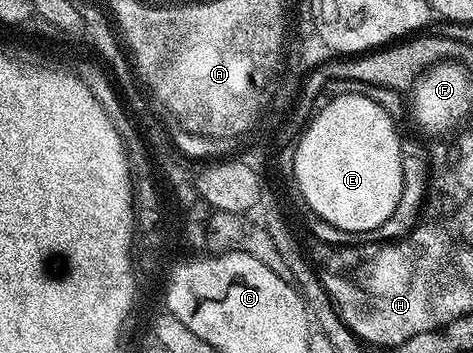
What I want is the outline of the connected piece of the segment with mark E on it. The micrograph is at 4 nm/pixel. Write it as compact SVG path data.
M349 93L327 100L320 112L311 116L296 144L292 179L295 190L300 192L317 219L326 221L343 231L373 231L394 213L402 193L402 165L400 139L396 136L393 116L383 103L370 101L370 97Z

